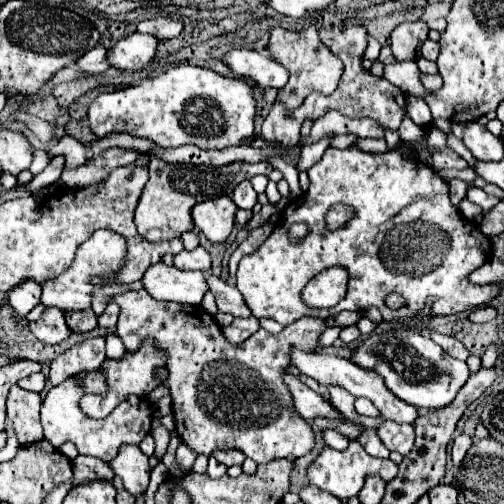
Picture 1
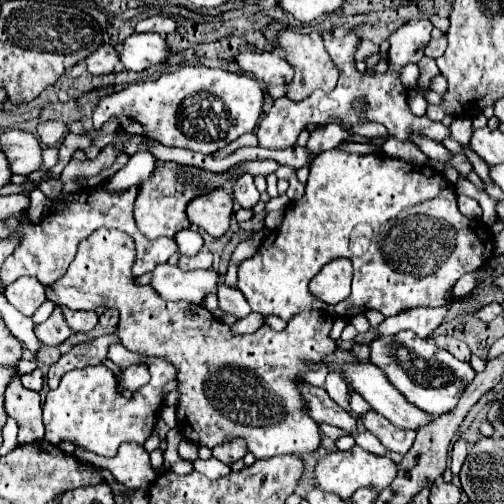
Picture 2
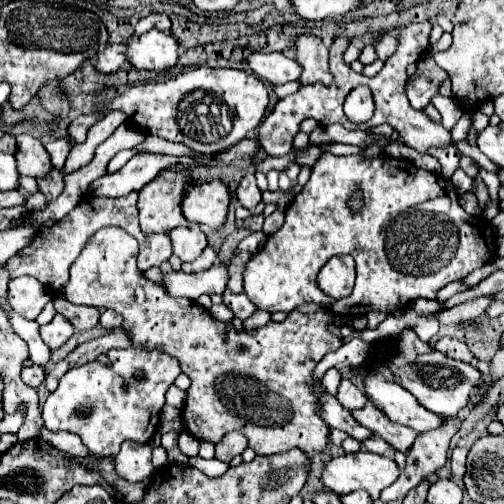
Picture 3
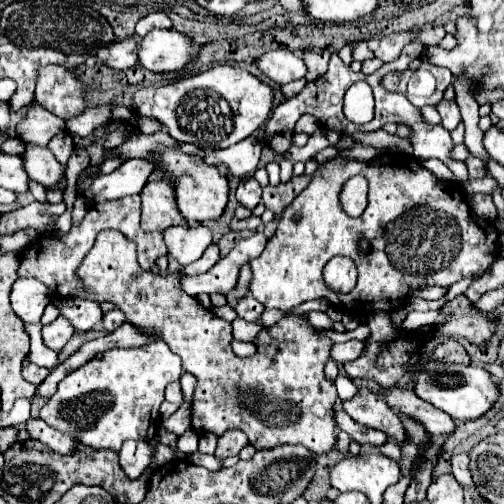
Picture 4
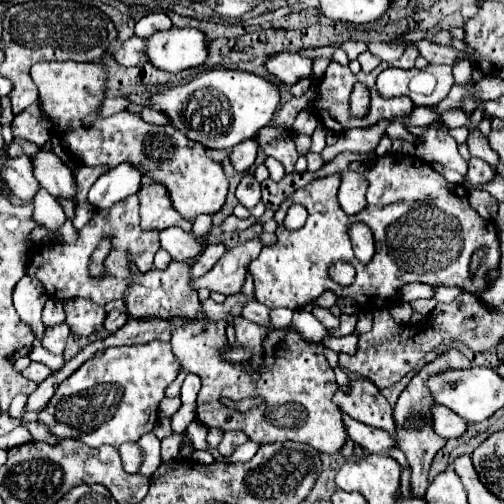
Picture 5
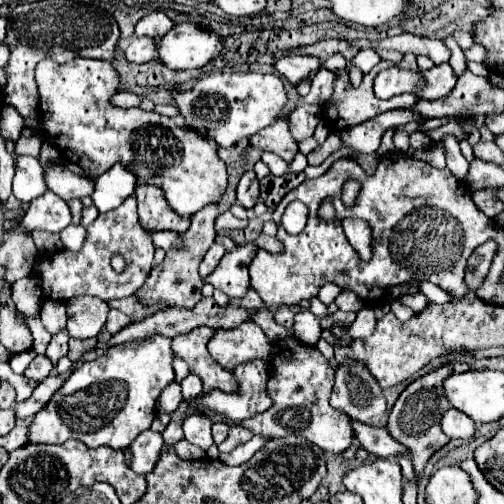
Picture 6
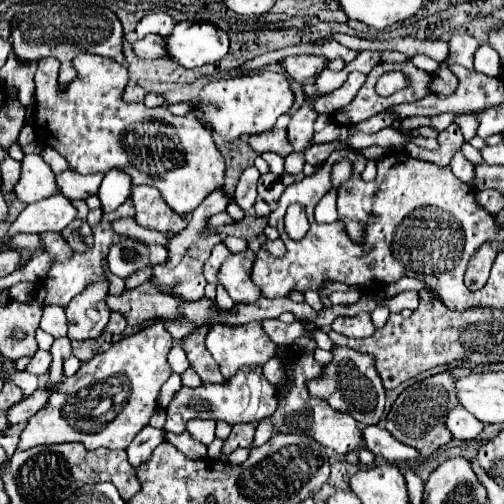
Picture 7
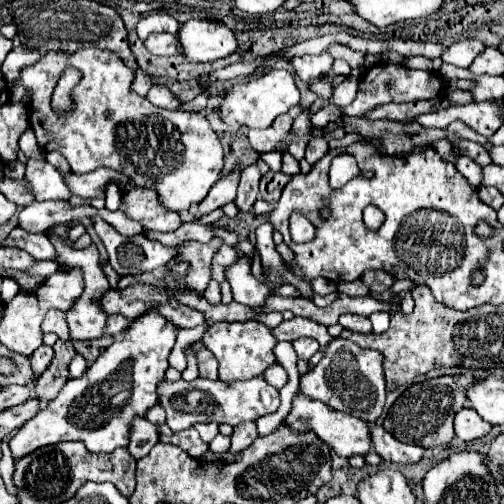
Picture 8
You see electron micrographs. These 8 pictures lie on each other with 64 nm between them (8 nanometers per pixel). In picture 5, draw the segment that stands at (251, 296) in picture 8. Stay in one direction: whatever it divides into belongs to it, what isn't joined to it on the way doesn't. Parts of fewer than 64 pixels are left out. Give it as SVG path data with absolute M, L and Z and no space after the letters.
M260 238L248 240L248 242L228 250L208 274L194 278L190 286L194 290L208 288L210 292L220 292L224 296L240 292L248 264L260 254L260 250L262 250Z

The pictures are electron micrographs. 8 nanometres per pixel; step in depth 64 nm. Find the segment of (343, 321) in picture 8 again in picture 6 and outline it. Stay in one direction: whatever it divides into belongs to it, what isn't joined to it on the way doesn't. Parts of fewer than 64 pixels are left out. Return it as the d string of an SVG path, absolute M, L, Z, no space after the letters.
M362 308L354 320L354 324L348 328L348 330L342 330L340 326L334 326L332 332L336 336L352 336L352 338L364 338L364 336L370 336L372 330L376 328L376 316L374 316L374 310L372 308Z

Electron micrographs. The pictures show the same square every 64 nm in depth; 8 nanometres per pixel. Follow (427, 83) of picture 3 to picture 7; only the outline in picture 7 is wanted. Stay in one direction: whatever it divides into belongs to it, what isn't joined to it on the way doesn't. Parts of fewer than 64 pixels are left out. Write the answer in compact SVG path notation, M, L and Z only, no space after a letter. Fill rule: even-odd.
M442 62L438 66L438 70L432 72L432 80L428 84L428 90L430 90L430 94L452 94L456 90L456 86L458 86L456 76L452 74L450 66L446 62ZM399 71L386 72L384 76L380 76L380 82L376 82L376 92L380 96L390 96L407 85L407 78L403 73Z

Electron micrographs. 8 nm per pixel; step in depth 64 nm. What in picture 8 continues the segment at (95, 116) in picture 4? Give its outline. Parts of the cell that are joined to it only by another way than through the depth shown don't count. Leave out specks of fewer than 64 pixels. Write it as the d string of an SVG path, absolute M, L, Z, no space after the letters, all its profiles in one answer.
M136 72L136 78L132 82L132 90L138 96L146 96L146 92L150 90L150 86L152 86L152 78L150 76L144 76L144 72Z

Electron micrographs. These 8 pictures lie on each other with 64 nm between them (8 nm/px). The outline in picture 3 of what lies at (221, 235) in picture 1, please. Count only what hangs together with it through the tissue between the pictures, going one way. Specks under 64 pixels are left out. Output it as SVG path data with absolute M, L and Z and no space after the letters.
M214 180L214 182L202 182L188 188L182 212L188 222L206 224L212 230L218 230L226 222L230 204L230 192L226 184Z

